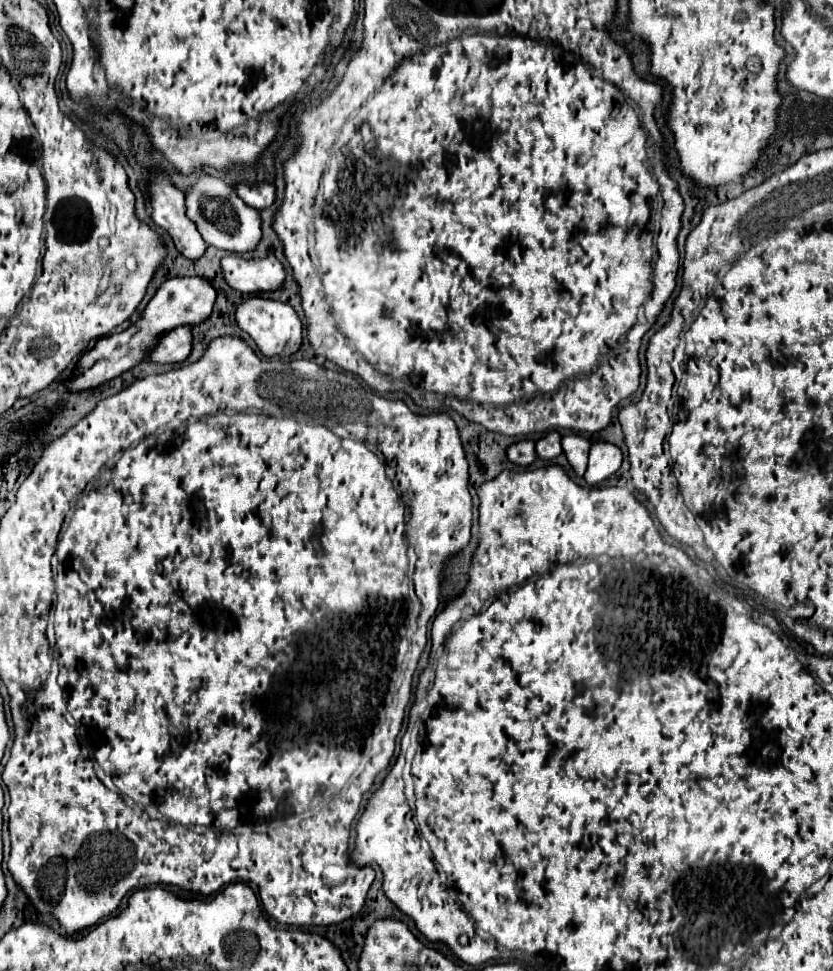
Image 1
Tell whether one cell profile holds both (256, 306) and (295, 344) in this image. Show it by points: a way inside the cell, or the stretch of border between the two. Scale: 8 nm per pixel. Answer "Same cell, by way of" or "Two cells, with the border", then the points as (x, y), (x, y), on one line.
Same cell, by way of (286, 313), (297, 328)

